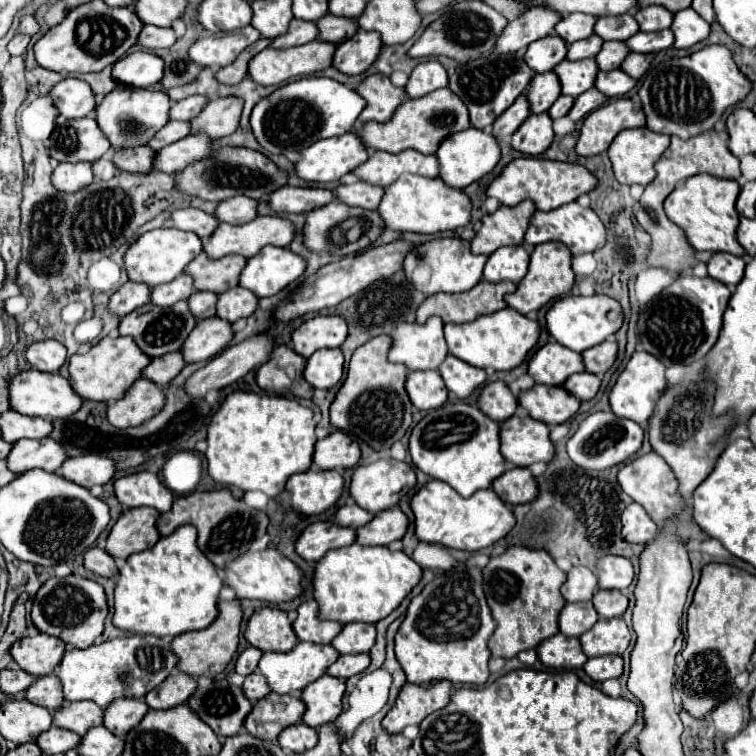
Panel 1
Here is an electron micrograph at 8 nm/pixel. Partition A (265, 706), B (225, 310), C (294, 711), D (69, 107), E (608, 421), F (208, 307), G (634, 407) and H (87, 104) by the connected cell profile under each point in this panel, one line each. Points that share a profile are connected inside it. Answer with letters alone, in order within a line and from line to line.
A C
B
D H
E
F
G

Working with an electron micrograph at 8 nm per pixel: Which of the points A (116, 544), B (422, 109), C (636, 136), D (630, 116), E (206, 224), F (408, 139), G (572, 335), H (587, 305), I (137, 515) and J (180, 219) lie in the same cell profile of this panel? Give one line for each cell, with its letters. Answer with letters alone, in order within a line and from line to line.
A I
B F
C
D
E J
G H

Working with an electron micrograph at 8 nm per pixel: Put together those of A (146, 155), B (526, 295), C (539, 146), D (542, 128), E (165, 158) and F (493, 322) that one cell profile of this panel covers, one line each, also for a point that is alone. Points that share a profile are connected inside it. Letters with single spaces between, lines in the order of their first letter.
A
B
C D
E
F

